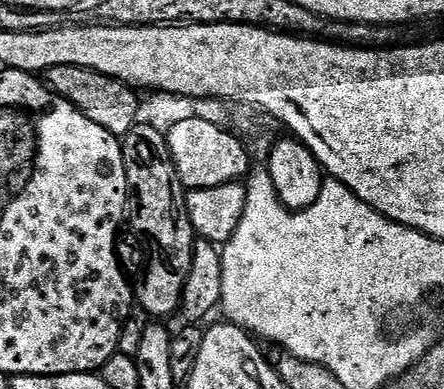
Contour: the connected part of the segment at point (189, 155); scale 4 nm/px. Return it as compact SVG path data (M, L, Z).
M187 119L173 125L166 133L170 155L178 171L178 179L185 190L213 189L219 185L231 185L247 178L250 158L247 149L232 131L223 130L208 119Z

